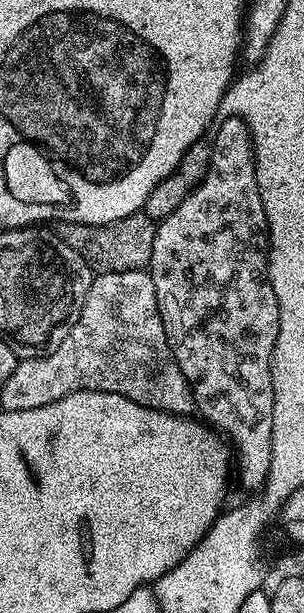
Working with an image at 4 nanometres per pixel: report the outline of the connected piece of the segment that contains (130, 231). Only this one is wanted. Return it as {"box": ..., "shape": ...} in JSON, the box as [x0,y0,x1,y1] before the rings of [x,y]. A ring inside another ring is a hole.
{"box":[53,210,156,273],"shape":[[[142,210],[129,214],[117,222],[108,224],[78,224],[77,222],[58,221],[53,231],[65,246],[73,246],[81,258],[90,266],[92,273],[100,272],[137,272],[146,269],[151,263],[153,238],[156,221],[150,220]]]}

